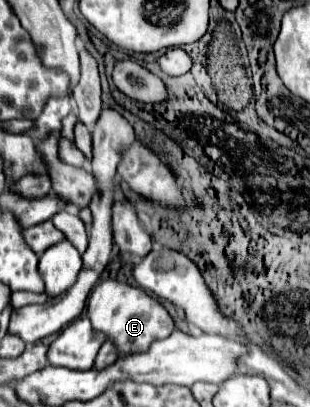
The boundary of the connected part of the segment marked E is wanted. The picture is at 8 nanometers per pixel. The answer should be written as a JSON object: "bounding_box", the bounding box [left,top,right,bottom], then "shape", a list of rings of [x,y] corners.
{"bounding_box":[87,279,173,357],"shape":[[[107,279],[95,285],[95,289],[89,295],[87,315],[93,327],[105,333],[107,339],[115,343],[115,347],[121,351],[119,357],[145,351],[151,345],[151,341],[165,339],[173,333],[173,319],[157,299],[149,297],[139,287],[119,283],[117,279]]]}

